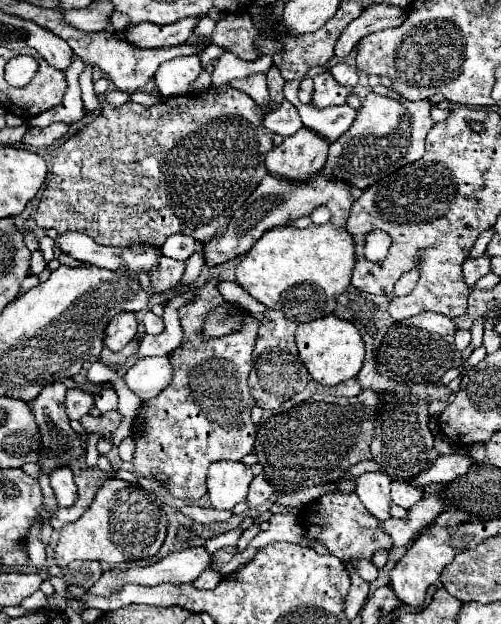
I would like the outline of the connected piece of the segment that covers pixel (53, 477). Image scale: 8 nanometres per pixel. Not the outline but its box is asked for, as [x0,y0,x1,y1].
[50,466,78,508]

